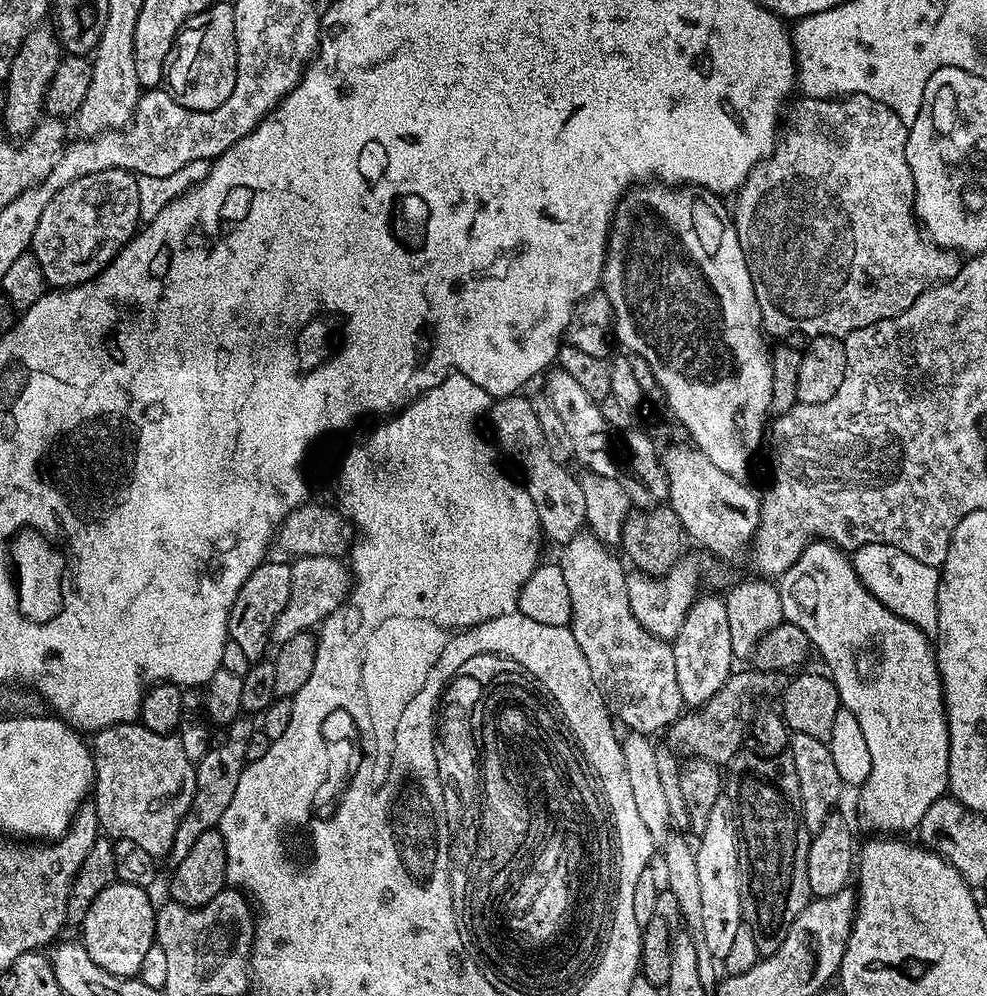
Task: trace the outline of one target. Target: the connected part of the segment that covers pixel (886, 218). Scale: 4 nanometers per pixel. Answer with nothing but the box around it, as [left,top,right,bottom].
[734,96,962,338]

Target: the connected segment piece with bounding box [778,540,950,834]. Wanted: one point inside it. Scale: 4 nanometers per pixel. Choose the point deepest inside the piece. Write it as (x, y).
(884, 668)

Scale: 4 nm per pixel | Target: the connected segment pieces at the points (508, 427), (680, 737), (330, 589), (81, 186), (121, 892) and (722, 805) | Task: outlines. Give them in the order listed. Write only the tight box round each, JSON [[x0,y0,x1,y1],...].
[[491,394,585,546],[667,670,786,766],[272,556,352,645],[30,168,141,290],[82,882,157,977],[695,798,742,962]]

